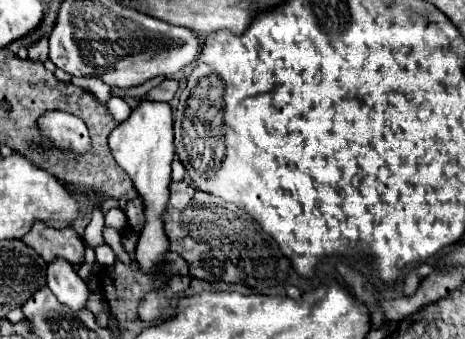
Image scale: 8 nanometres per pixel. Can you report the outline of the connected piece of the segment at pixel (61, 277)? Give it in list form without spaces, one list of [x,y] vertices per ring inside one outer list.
[[[54,260],[48,264],[48,288],[58,298],[60,304],[78,312],[88,304],[88,284],[76,274],[74,266],[66,260]]]

